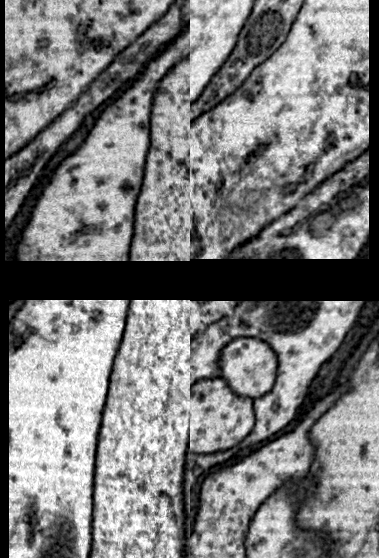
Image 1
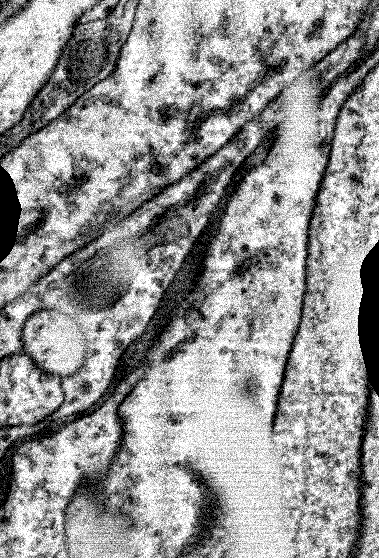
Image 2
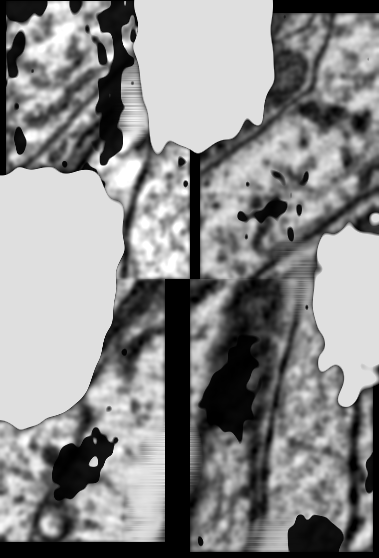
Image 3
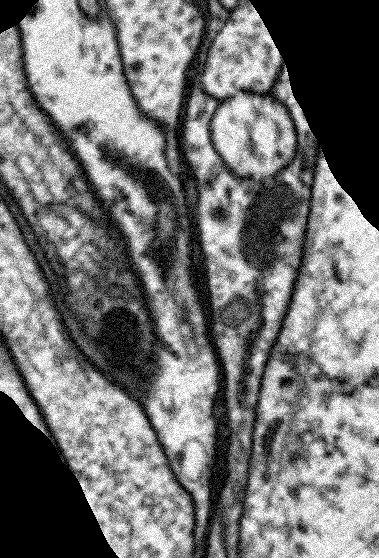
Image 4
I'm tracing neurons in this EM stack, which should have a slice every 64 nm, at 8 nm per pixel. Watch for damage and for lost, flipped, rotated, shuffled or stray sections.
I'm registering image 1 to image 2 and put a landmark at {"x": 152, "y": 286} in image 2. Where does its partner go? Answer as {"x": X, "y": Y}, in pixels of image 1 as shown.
{"x": 346, "y": 305}

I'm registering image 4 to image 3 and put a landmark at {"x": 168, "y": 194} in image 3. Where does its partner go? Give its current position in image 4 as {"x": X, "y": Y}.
{"x": 125, "y": 444}

